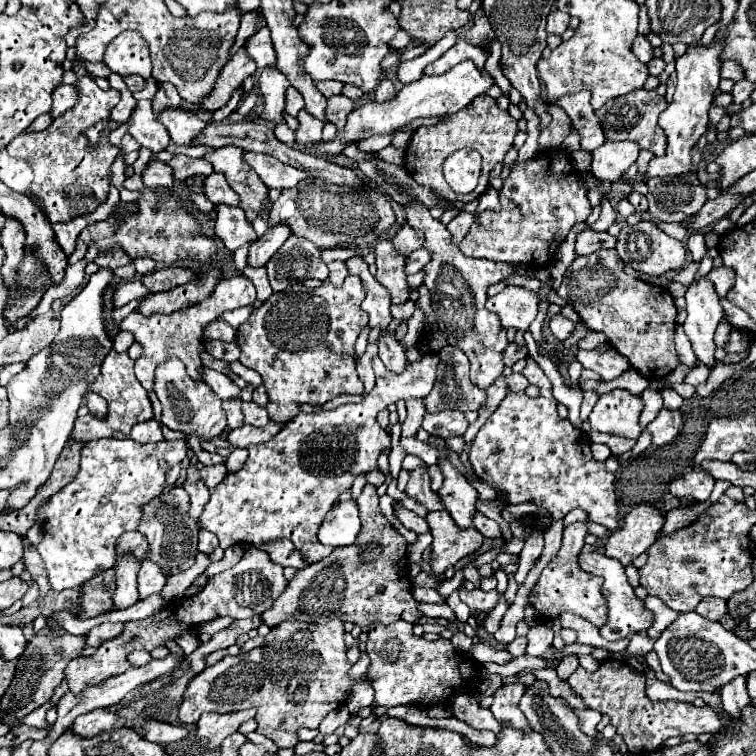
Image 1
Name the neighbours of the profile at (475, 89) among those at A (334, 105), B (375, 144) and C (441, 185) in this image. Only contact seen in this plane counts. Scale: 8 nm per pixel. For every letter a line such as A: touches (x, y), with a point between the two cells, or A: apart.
A: touches (346, 119)
B: touches (377, 135)
C: touches (465, 106)

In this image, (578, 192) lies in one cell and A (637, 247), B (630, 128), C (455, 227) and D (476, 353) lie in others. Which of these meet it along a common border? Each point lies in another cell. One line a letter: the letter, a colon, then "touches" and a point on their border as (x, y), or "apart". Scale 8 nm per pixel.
A: apart
B: apart
C: touches (468, 229)
D: touches (488, 258)

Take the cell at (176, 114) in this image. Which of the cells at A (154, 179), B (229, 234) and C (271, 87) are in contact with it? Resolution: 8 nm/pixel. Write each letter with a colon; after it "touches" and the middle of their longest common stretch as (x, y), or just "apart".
A: apart
B: apart
C: apart

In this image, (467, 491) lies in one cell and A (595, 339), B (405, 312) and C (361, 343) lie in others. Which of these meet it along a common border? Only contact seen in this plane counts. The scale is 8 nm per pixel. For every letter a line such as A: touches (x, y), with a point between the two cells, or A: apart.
A: apart
B: apart
C: apart

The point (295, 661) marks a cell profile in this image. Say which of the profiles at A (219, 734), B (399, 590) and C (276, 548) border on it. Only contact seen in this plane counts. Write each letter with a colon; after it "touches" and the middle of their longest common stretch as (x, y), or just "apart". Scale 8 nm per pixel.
A: touches (228, 712)
B: touches (309, 622)
C: apart

